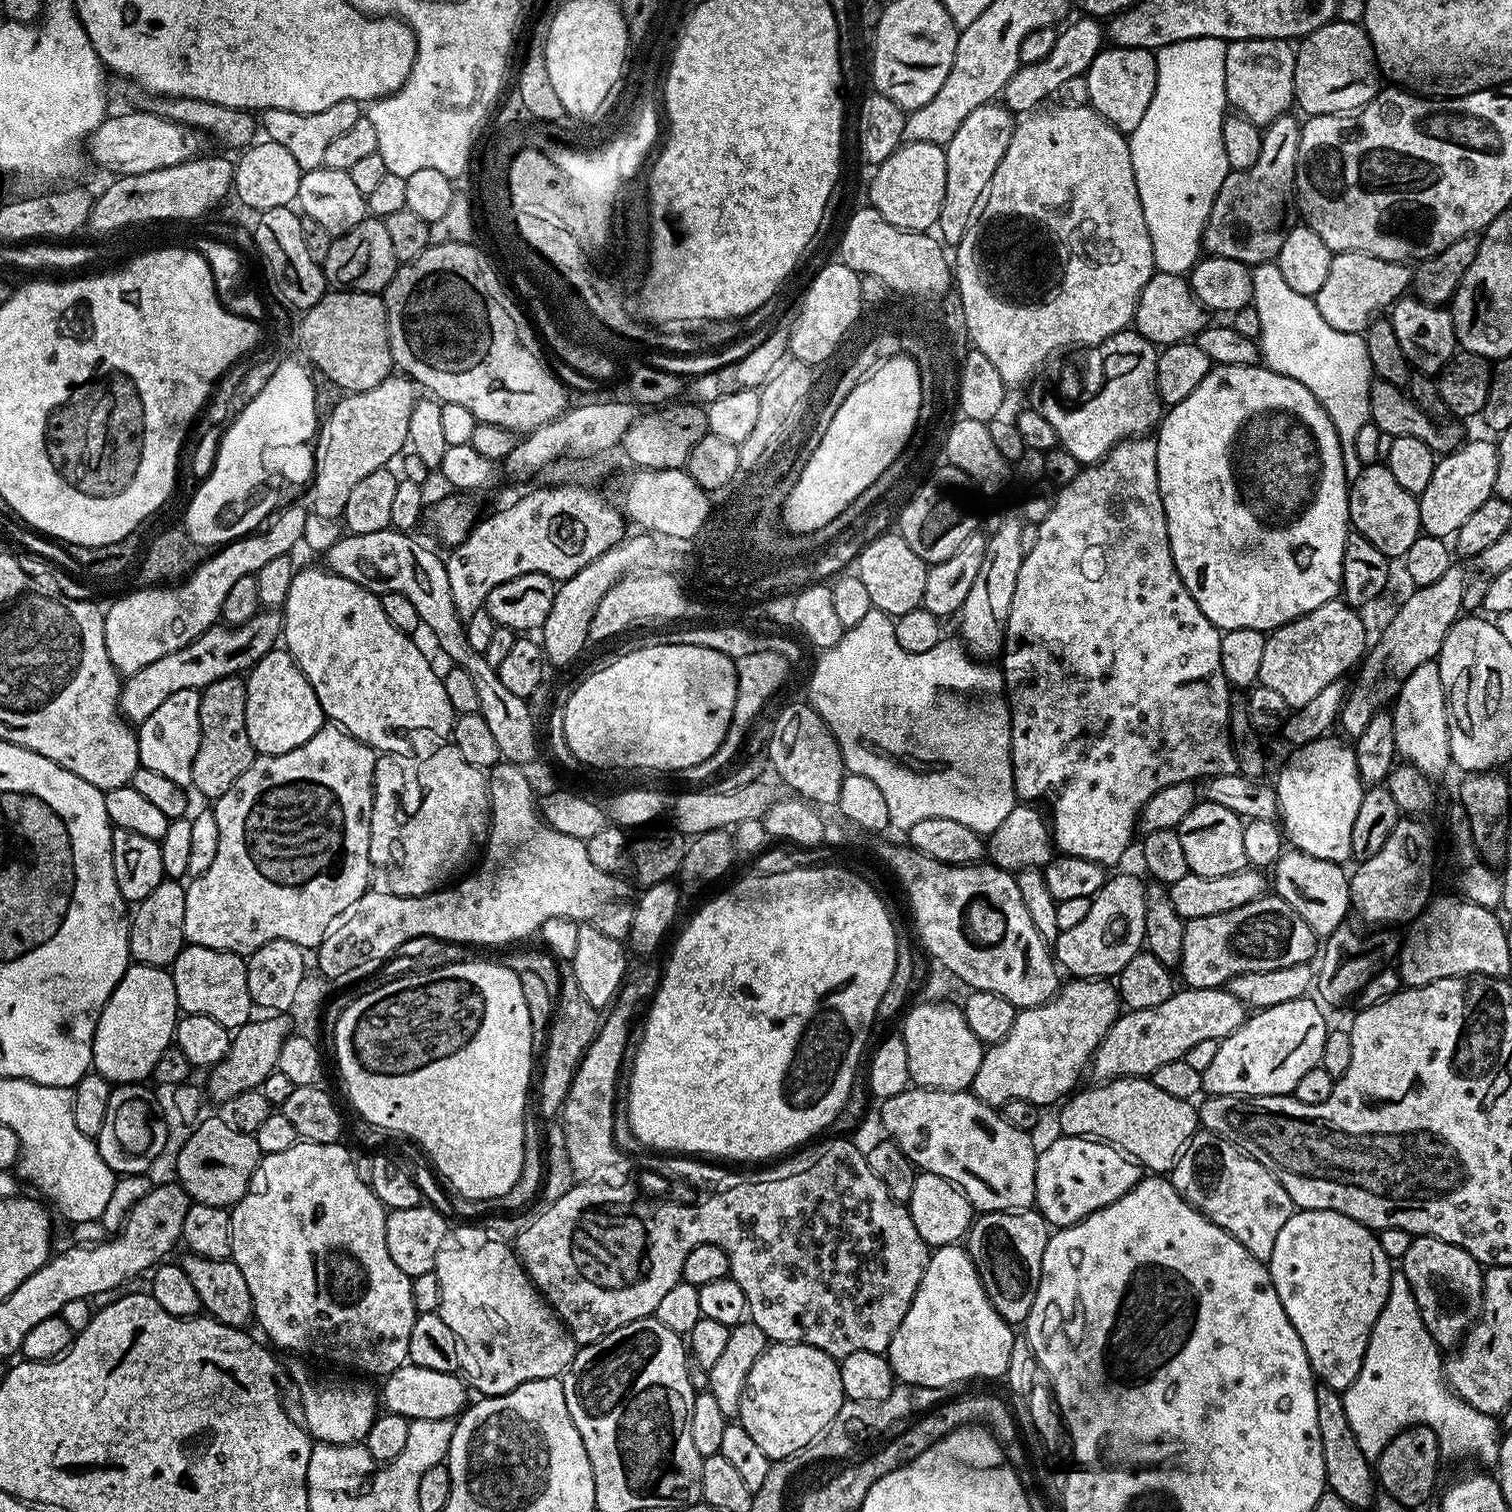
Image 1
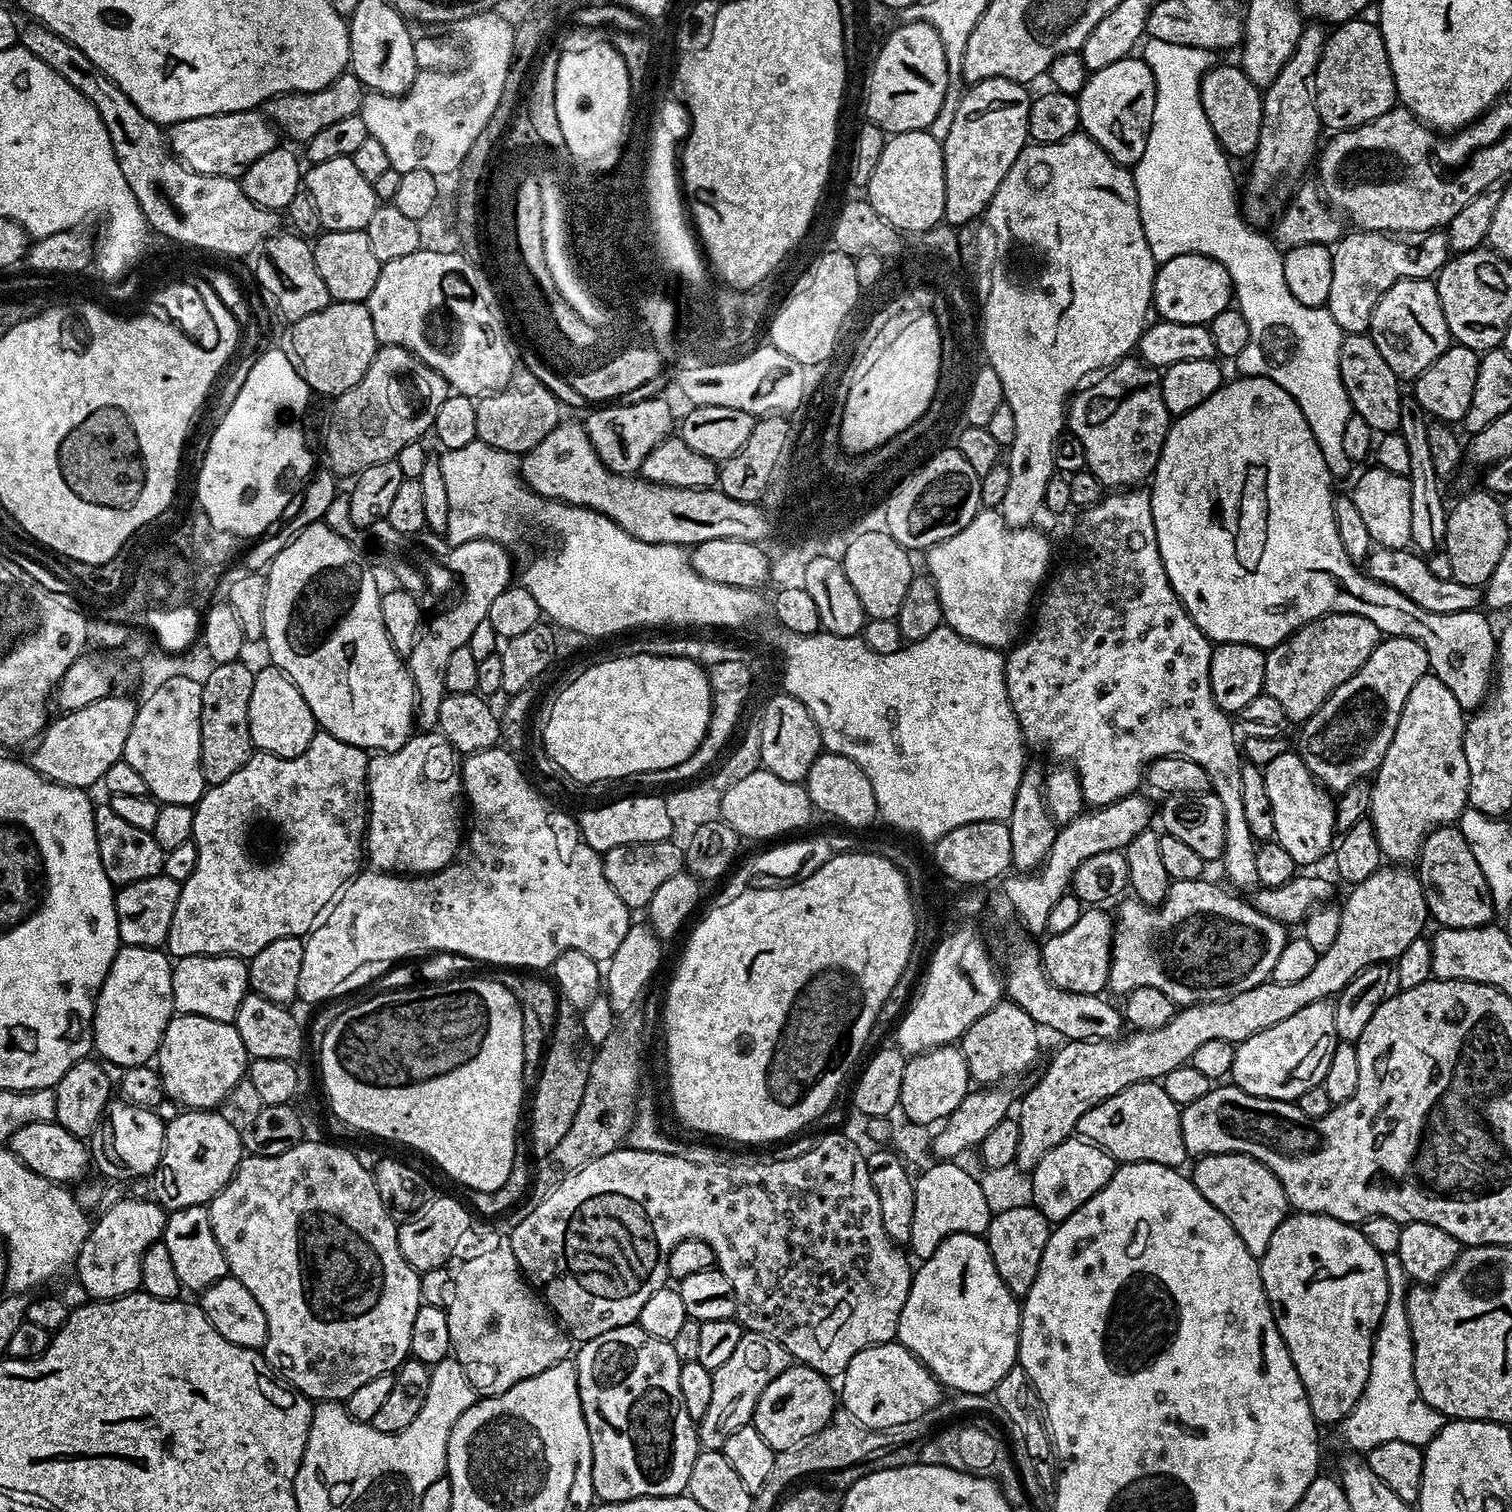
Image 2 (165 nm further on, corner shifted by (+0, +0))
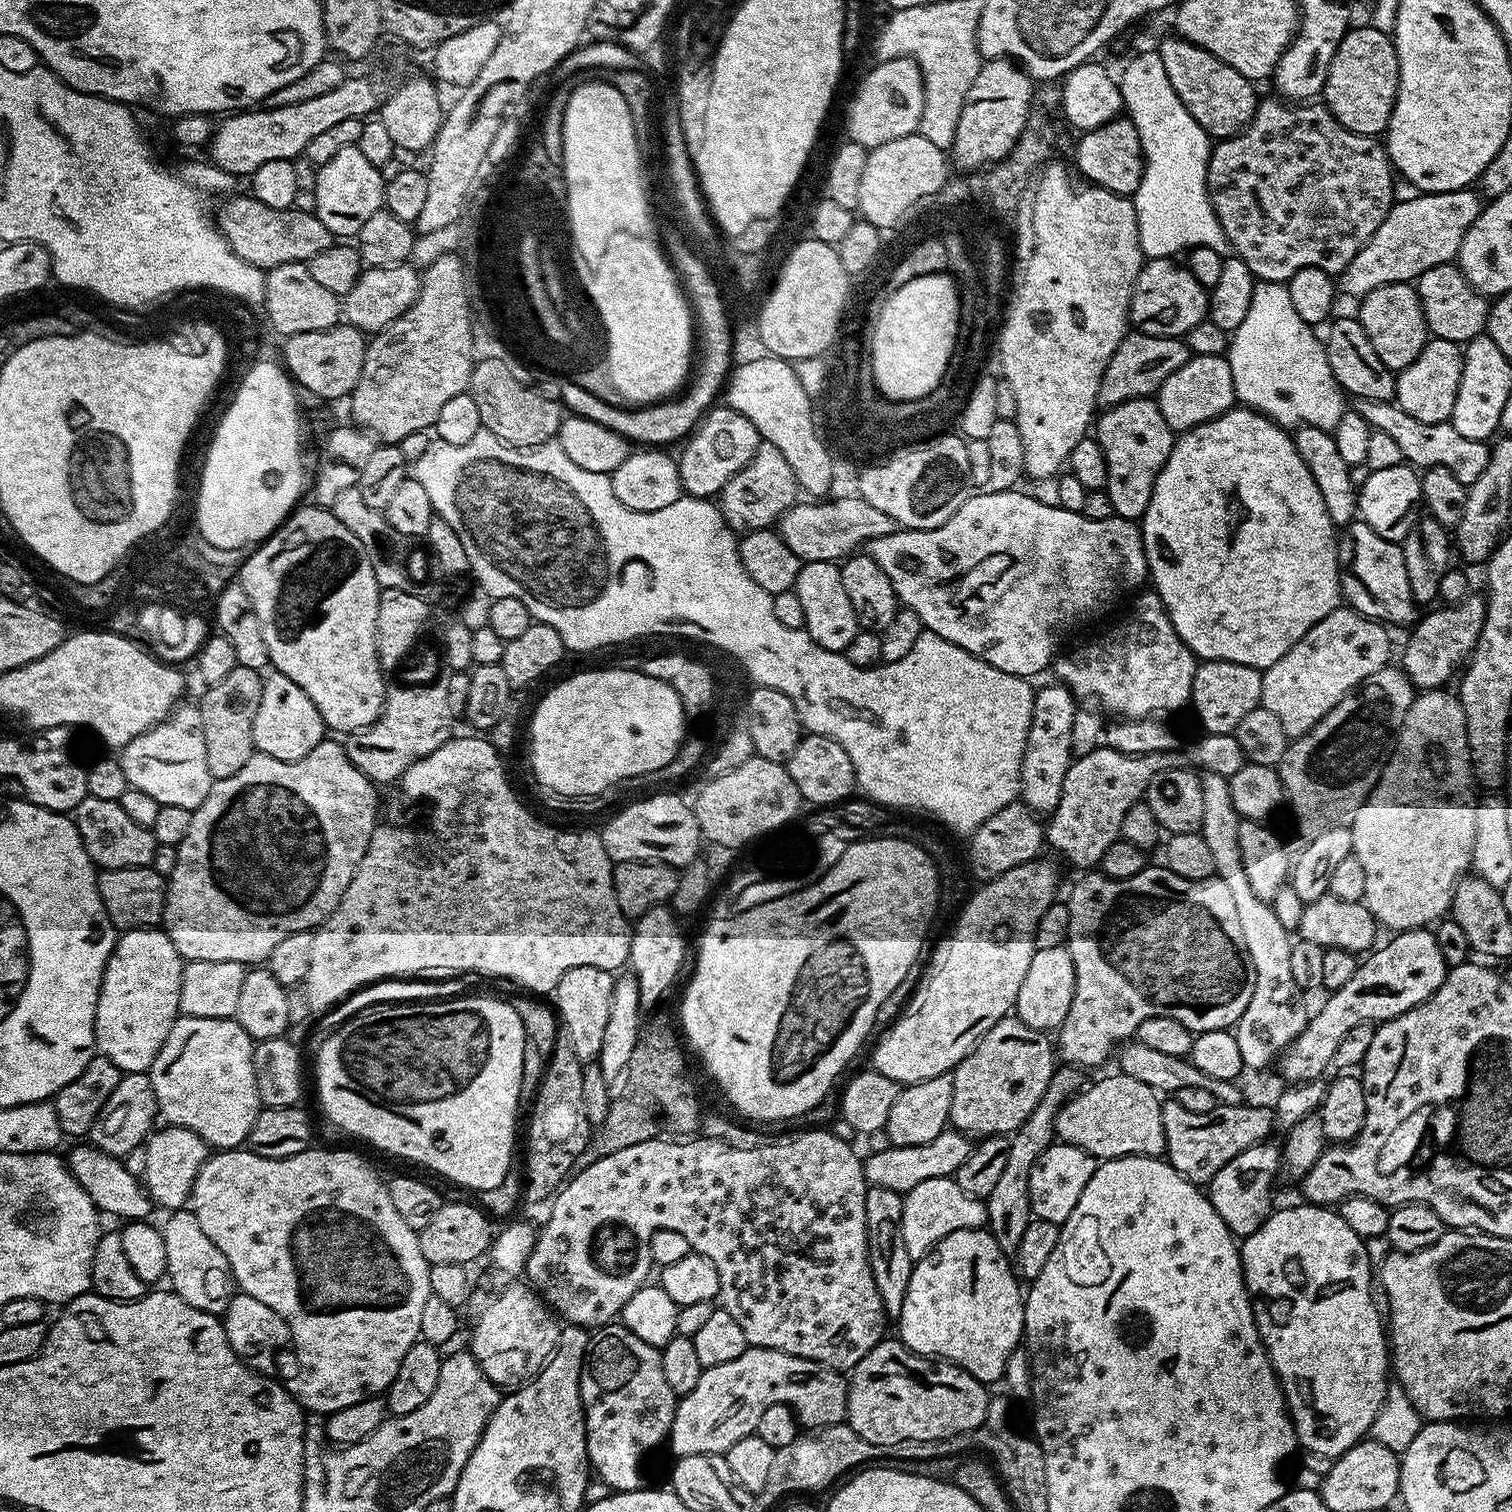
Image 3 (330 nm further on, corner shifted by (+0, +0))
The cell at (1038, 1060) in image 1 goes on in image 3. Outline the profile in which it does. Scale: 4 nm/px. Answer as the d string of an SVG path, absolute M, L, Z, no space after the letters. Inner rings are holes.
M946 1130L938 1134L938 1138L930 1138L930 1142L922 1142L922 1146L883 1146L884 1148L870 1151L863 1157L864 1176L871 1186L886 1186L886 1190L898 1193L914 1190L929 1178L955 1177L956 1171L966 1162L974 1144L965 1133Z

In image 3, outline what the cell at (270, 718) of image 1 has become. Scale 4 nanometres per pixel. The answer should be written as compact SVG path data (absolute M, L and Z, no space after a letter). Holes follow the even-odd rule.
M275 670L264 676L262 686L262 702L258 702L258 714L254 714L254 742L256 752L262 756L279 760L301 760L325 739L326 729L322 714L318 714L318 706L310 702L310 694L298 686L298 682L290 682L286 674Z

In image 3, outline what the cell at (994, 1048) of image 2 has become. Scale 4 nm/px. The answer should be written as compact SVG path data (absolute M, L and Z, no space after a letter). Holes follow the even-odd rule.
M1015 1014L1003 1016L997 1024L990 1026L986 1035L973 1046L966 1058L960 1060L951 1073L954 1082L954 1098L950 1102L948 1115L951 1127L965 1134L977 1132L977 1137L980 1138L1017 1132L1022 1122L1026 1122L1026 1118L1034 1114L1034 1106L1038 1106L1042 1094L1046 1094L1046 1086L1058 1067L1053 1041L1048 1041L1048 1038L1048 1032L1026 1026L1026 1022L1019 1020Z

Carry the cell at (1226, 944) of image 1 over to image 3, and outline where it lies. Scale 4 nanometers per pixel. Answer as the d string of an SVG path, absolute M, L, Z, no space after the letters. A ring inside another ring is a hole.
M1145 866L1138 874L1134 874L1134 878L1126 878L1125 880L1115 880L1109 876L1101 874L1099 871L1092 870L1084 876L1076 885L1072 888L1072 893L1066 897L1066 903L1068 906L1068 913L1070 914L1070 922L1068 923L1068 938L1066 941L1066 947L1070 958L1074 962L1074 1002L1070 1002L1070 1014L1066 1014L1064 1021L1060 1023L1058 1029L1058 1035L1060 1035L1060 1041L1057 1039L1054 1044L1055 1051L1058 1053L1059 1059L1068 1066L1079 1066L1081 1069L1087 1070L1087 1068L1096 1068L1099 1064L1104 1064L1108 1060L1108 1055L1113 1052L1117 1046L1123 1045L1125 1042L1131 1041L1136 1035L1138 1026L1142 1026L1142 1022L1146 1018L1154 1018L1155 1016L1165 1016L1166 1018L1174 1018L1178 1022L1182 1022L1182 1026L1186 1026L1189 1032L1193 1034L1199 1034L1202 1032L1209 1032L1210 1030L1222 1030L1223 1028L1231 1029L1242 1018L1242 1010L1246 1010L1246 1006L1250 1006L1250 994L1254 994L1254 966L1250 962L1250 950L1246 950L1246 941L1242 934L1242 925L1240 925L1238 919L1238 910L1234 907L1234 897L1231 896L1229 888L1226 887L1226 882L1222 882L1219 876L1211 876L1205 880L1191 880L1190 878L1178 878L1178 874L1174 874L1166 866L1159 866L1160 868L1152 868L1152 866Z

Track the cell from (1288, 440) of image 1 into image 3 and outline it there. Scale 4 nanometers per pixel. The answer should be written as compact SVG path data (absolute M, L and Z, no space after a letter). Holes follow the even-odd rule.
M1233 406L1205 424L1194 426L1188 432L1181 432L1175 437L1170 458L1166 458L1166 466L1158 474L1154 482L1154 490L1150 494L1150 506L1146 506L1142 517L1142 535L1144 553L1148 559L1148 571L1154 591L1162 598L1168 611L1168 617L1174 622L1174 630L1186 642L1188 649L1201 661L1225 660L1238 662L1242 666L1261 670L1274 666L1294 642L1310 630L1326 614L1341 607L1340 591L1340 558L1338 555L1338 532L1334 527L1330 514L1326 514L1326 502L1322 500L1318 484L1314 476L1298 454L1293 437L1281 425L1272 421L1269 416L1255 412L1253 408Z

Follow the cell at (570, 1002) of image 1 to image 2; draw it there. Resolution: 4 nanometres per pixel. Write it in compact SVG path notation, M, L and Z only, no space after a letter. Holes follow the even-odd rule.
M565 998L561 999L556 1010L556 1021L552 1027L552 1038L548 1041L548 1047L544 1053L544 1063L540 1065L540 1077L530 1096L530 1104L532 1100L530 1148L537 1157L550 1154L550 1150L554 1150L554 1146L558 1146L558 1142L562 1142L566 1130L570 1130L570 1122L574 1122L574 1114L578 1114L578 1106L582 1106L582 1094L586 1094L586 1082L588 1081L588 1071L592 1065L593 1055L594 1048L586 1038L581 1009L574 1007Z

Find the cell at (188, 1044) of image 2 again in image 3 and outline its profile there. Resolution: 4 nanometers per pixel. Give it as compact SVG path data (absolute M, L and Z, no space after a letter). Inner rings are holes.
M177 1016L150 1075L159 1115L169 1125L198 1134L216 1150L236 1150L247 1141L262 1105L254 1078L254 1041L235 1018Z

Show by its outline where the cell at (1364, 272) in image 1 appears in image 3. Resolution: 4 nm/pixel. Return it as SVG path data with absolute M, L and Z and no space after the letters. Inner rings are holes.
M1471 187L1453 192L1412 194L1401 204L1400 201L1393 203L1382 226L1378 226L1362 250L1354 254L1354 262L1339 273L1339 291L1362 298L1370 294L1370 290L1378 290L1378 286L1412 282L1434 266L1455 261L1460 255L1462 238L1478 218L1481 207L1481 197Z

